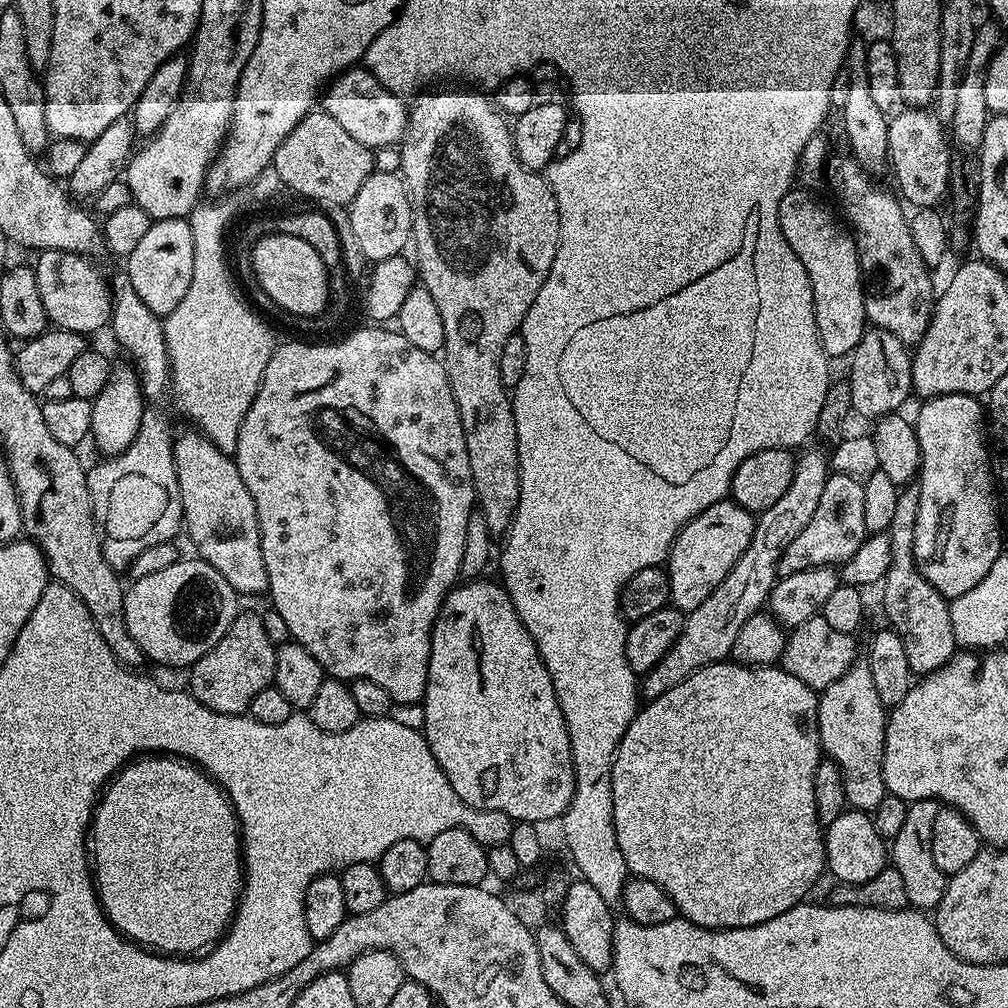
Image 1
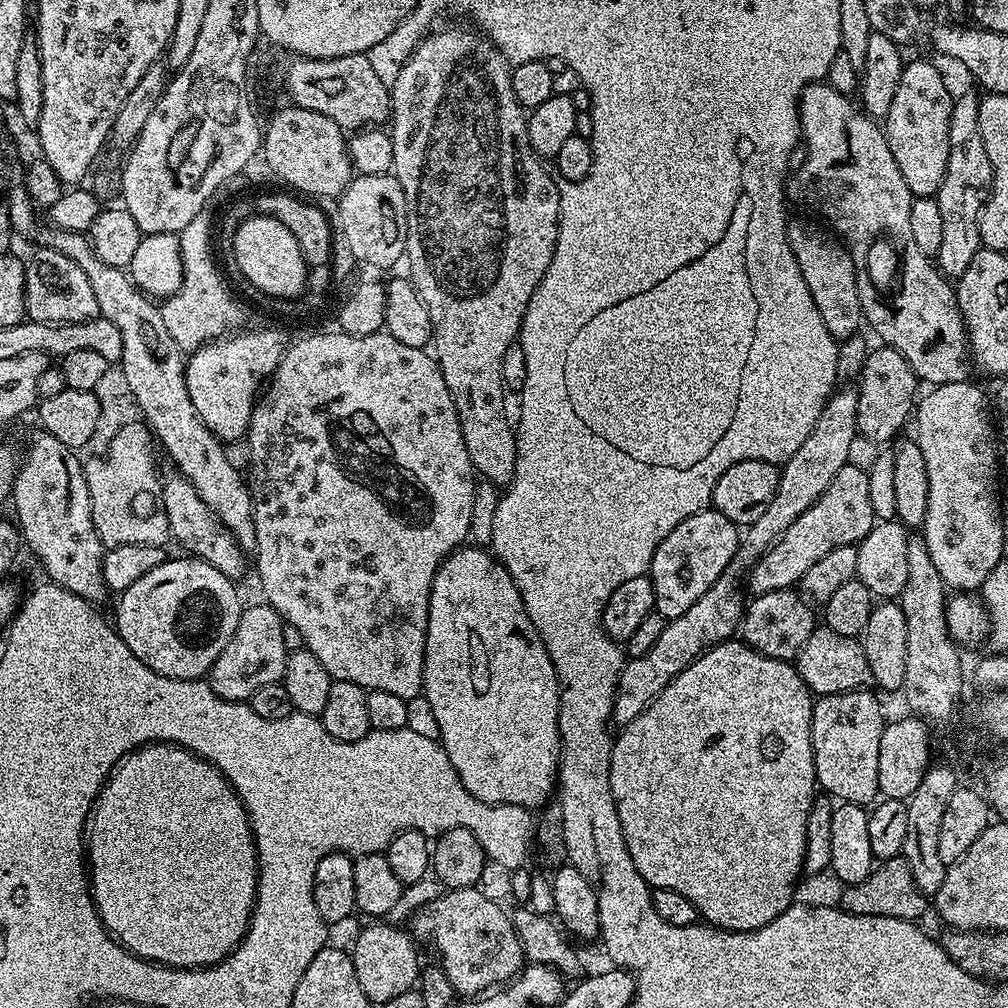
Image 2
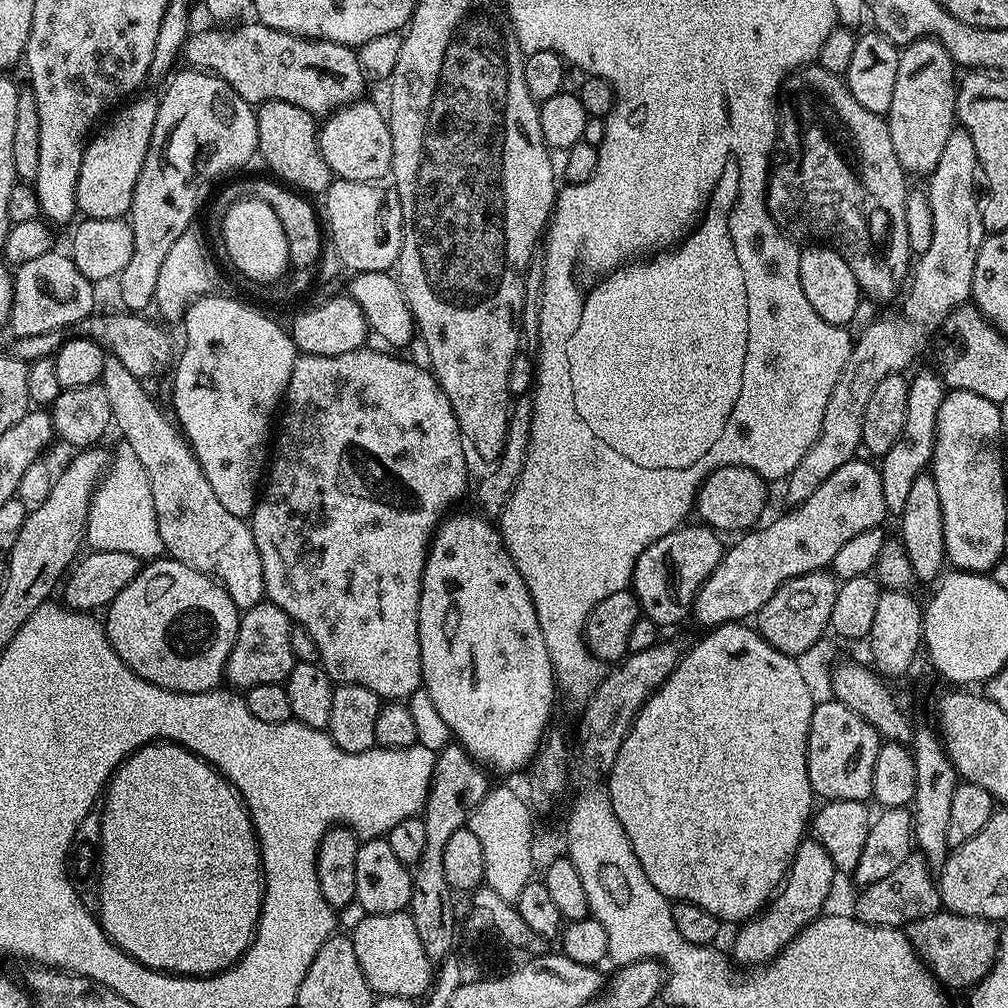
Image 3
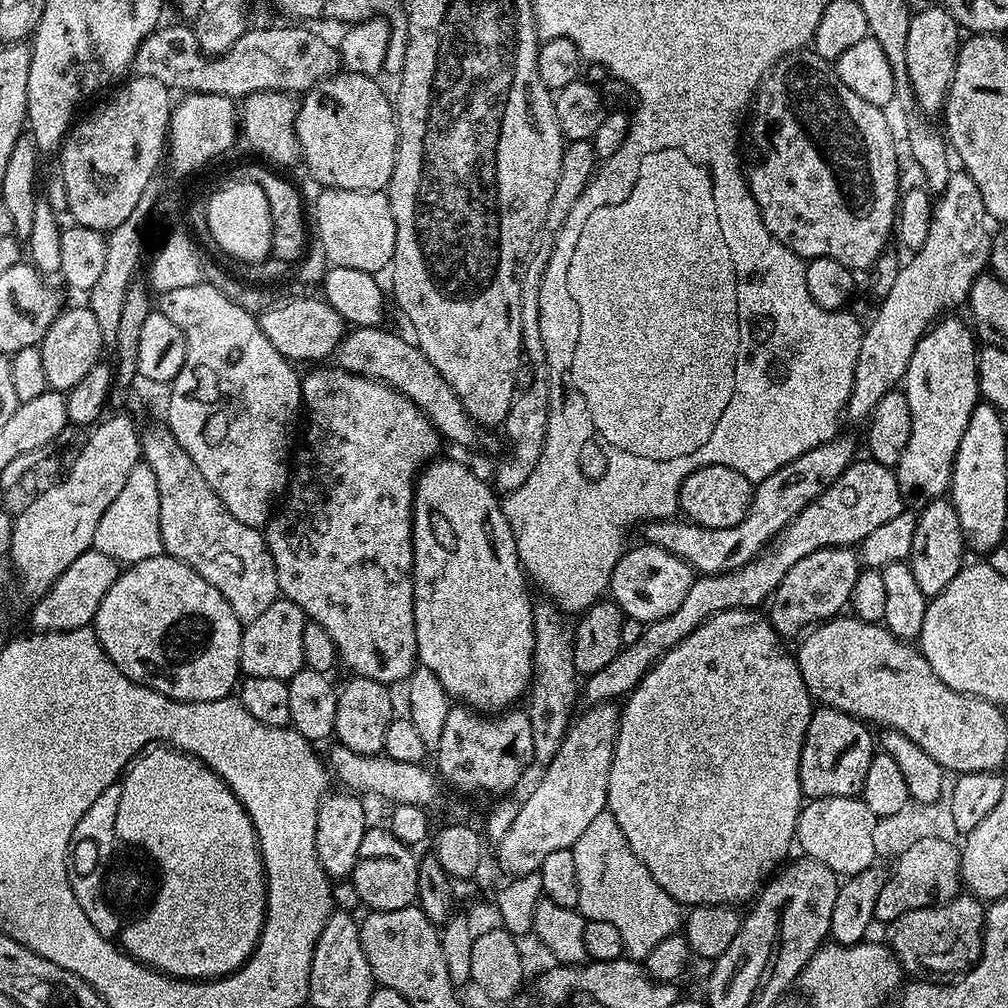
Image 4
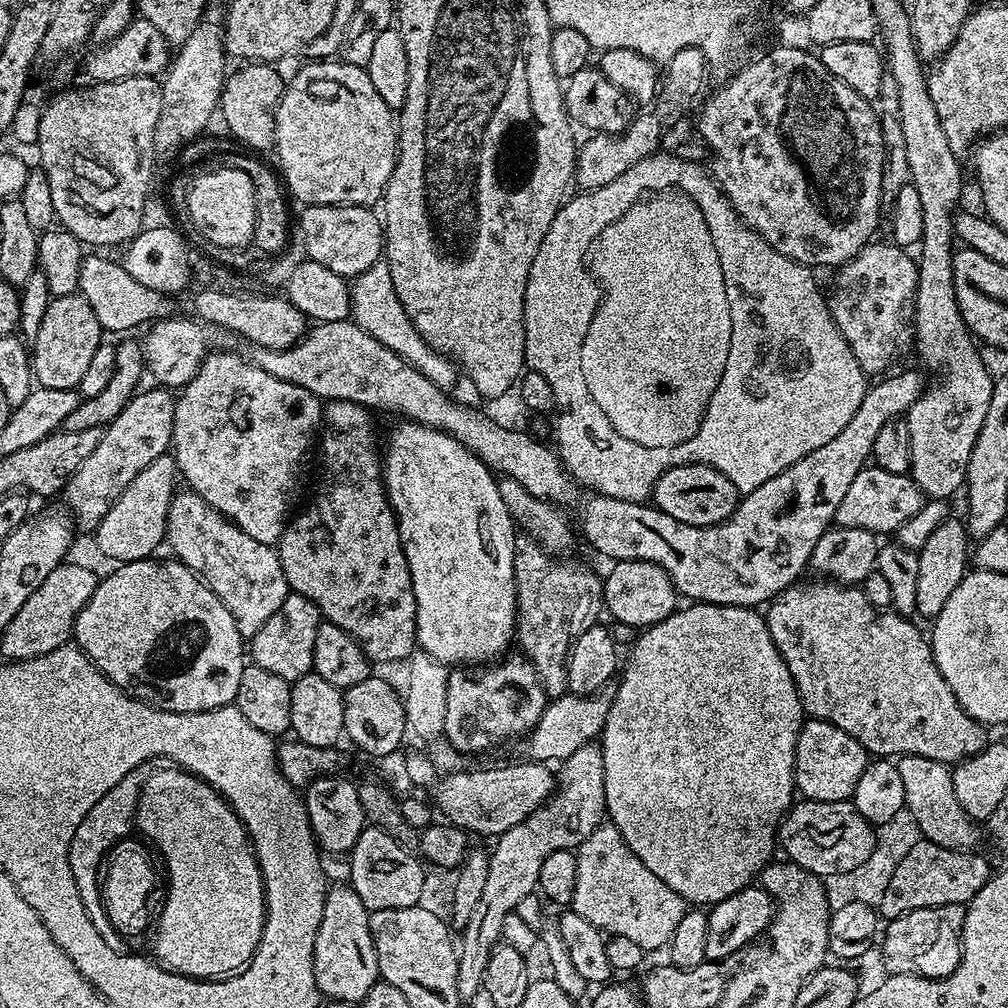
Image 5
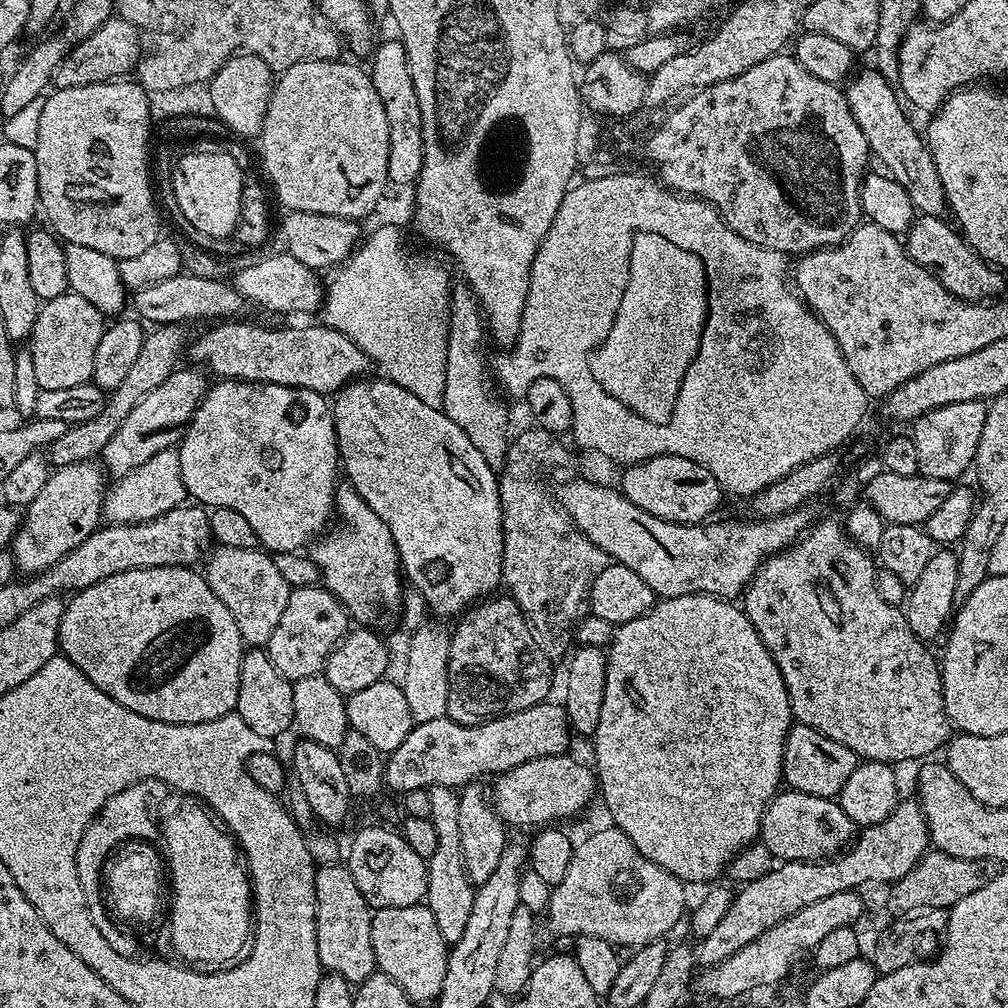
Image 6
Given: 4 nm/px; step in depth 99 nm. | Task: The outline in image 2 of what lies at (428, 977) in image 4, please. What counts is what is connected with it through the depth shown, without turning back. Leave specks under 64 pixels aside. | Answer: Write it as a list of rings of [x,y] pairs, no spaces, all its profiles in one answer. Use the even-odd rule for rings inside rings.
[[[388,922],[369,923],[372,925],[362,929],[350,947],[354,974],[358,974],[358,983],[373,1006],[383,1006],[390,998],[394,998],[394,994],[402,991],[402,986],[415,985],[422,967],[422,961],[416,957],[417,945],[413,937],[405,929],[404,933],[402,929],[384,923]]]

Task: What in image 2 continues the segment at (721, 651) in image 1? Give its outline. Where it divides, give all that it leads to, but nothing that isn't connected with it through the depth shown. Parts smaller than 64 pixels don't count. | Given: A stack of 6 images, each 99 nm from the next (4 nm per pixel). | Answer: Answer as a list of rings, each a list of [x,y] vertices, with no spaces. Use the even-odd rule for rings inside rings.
[[[840,386],[833,391],[822,414],[818,414],[818,422],[814,422],[814,430],[810,430],[806,442],[802,442],[798,451],[780,468],[778,494],[774,494],[774,502],[770,502],[766,514],[762,514],[758,522],[747,525],[740,538],[740,549],[718,582],[714,582],[714,586],[710,586],[710,590],[706,590],[706,594],[702,594],[702,598],[698,598],[698,602],[694,602],[686,614],[667,621],[662,634],[658,634],[658,642],[654,642],[646,654],[633,656],[625,663],[612,703],[613,725],[623,726],[634,722],[634,718],[641,716],[655,702],[658,694],[662,694],[662,690],[666,690],[666,686],[670,686],[670,682],[674,682],[674,678],[686,670],[686,666],[693,664],[714,645],[737,635],[746,607],[742,577],[779,542],[794,521],[802,518],[802,514],[806,514],[806,510],[810,510],[818,498],[822,498],[826,486],[834,482],[834,474],[838,474],[838,470],[848,463],[850,442],[858,434],[856,411],[859,397],[859,391],[852,386]]]

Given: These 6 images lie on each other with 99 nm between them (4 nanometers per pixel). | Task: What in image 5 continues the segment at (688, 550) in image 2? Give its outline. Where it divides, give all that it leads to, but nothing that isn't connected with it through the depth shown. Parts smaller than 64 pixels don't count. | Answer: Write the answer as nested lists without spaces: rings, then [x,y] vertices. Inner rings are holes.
[[[617,560],[602,580],[602,604],[608,607],[609,617],[626,622],[632,628],[643,630],[652,624],[662,622],[671,612],[677,611],[678,593],[670,578],[654,562],[641,560]]]

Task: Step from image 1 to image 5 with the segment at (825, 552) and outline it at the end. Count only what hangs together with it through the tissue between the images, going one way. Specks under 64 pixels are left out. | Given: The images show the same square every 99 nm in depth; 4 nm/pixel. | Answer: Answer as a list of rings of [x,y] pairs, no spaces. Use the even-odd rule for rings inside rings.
[[[866,466],[846,489],[846,495],[836,511],[835,523],[841,528],[861,528],[877,534],[895,534],[902,522],[914,518],[914,514],[922,510],[925,499],[923,490],[914,483],[911,475],[890,474],[890,470]],[[603,684],[591,696],[574,696],[565,694],[549,699],[544,707],[542,718],[533,726],[523,741],[528,751],[527,759],[532,762],[562,762],[586,744],[591,744],[603,733],[606,726],[606,714],[610,714],[610,706],[614,702],[616,684]]]

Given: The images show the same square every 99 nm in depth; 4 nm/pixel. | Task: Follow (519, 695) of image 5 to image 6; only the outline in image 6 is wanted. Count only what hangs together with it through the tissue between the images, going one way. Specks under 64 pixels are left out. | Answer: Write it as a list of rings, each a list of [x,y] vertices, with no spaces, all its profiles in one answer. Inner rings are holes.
[[[485,598],[469,607],[467,611],[459,617],[456,629],[451,629],[449,642],[448,660],[448,711],[447,716],[459,724],[485,724],[487,720],[493,720],[499,716],[509,716],[515,712],[526,710],[535,704],[543,704],[549,699],[548,691],[552,688],[552,664],[553,657],[549,656],[543,644],[540,643],[539,636],[532,631],[532,625],[524,617],[524,612],[516,605],[516,601],[511,598],[496,600],[497,598]]]

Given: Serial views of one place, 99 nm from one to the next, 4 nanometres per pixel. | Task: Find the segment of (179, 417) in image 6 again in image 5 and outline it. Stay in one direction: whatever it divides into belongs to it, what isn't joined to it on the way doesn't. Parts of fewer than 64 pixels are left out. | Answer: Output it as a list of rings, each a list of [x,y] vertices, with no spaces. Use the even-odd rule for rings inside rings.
[[[163,386],[145,387],[137,391],[132,401],[104,428],[102,442],[90,453],[90,458],[78,466],[78,470],[68,479],[62,499],[65,500],[75,527],[88,534],[95,533],[96,527],[106,518],[110,506],[118,502],[122,490],[172,447],[174,412],[176,402],[173,393]]]

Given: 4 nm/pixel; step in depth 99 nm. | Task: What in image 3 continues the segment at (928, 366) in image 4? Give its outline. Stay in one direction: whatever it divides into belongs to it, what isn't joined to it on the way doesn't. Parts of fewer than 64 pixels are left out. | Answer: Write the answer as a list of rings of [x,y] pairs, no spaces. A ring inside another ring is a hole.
[[[920,372],[911,377],[906,402],[906,426],[890,450],[879,461],[878,467],[882,478],[882,495],[886,497],[889,513],[898,514],[906,510],[906,498],[910,498],[913,486],[921,476],[929,471],[932,452],[936,442],[936,421],[938,408],[942,406],[946,395],[946,385],[939,375],[932,372]]]

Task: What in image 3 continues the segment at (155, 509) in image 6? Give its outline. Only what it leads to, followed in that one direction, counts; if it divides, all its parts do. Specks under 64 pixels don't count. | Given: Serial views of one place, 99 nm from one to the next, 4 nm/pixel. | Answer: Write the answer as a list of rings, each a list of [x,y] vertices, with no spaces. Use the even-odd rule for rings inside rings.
[[[126,443],[118,446],[111,453],[108,471],[104,473],[95,492],[92,493],[92,505],[88,511],[86,525],[87,543],[100,550],[122,550],[122,554],[134,554],[141,562],[151,562],[165,555],[164,543],[158,534],[158,522],[154,514],[154,494],[150,494],[150,482],[146,478],[146,470],[142,470],[142,462],[134,455],[134,450]]]

